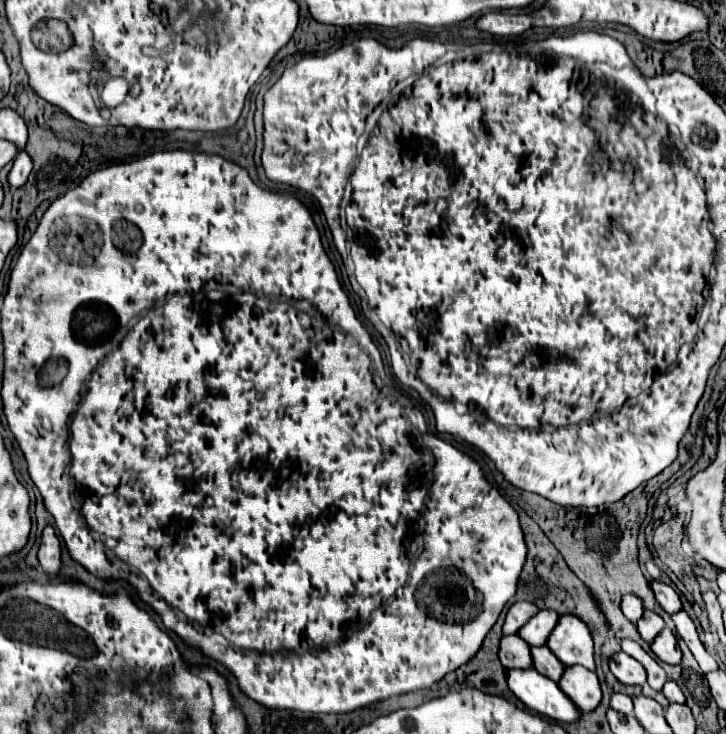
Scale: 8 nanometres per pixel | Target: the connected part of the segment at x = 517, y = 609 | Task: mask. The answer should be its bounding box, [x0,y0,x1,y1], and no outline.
[503,601,537,635]

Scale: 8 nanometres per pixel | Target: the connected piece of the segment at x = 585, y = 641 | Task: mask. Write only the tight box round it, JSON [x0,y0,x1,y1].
[547,615,595,671]

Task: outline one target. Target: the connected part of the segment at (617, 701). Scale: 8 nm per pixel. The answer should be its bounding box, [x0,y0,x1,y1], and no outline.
[611,693,633,715]

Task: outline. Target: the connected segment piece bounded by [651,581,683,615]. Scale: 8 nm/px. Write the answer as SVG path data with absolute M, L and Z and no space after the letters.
M651 581L651 587L653 587L653 593L655 593L655 599L659 601L659 605L661 605L669 615L673 615L673 613L677 613L677 611L683 609L681 599L679 599L679 595L675 593L673 587L669 587L669 585L665 585L665 583L659 583L659 581Z

